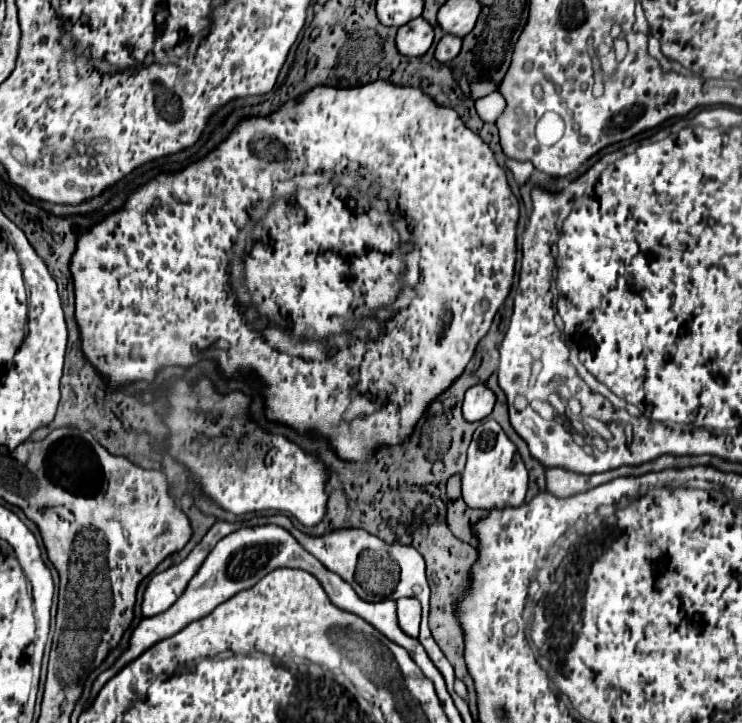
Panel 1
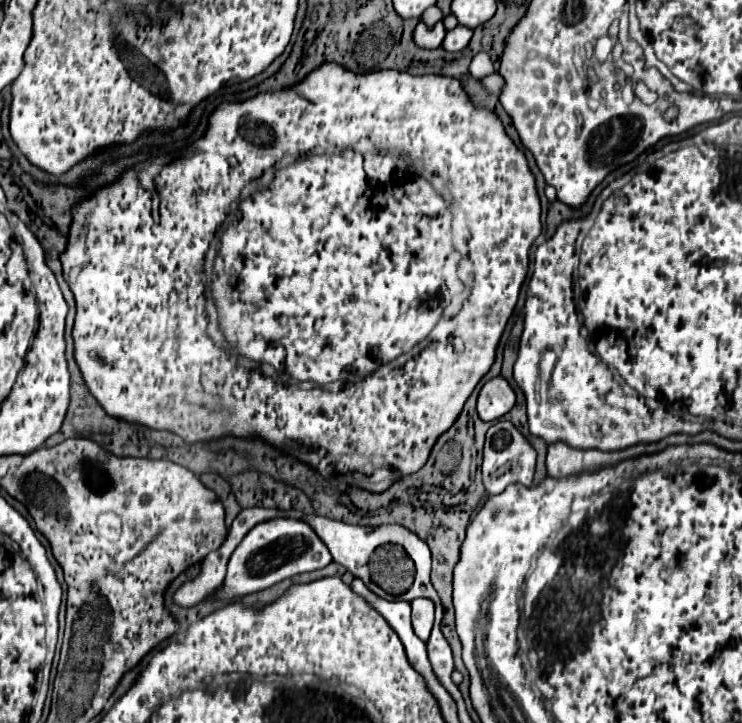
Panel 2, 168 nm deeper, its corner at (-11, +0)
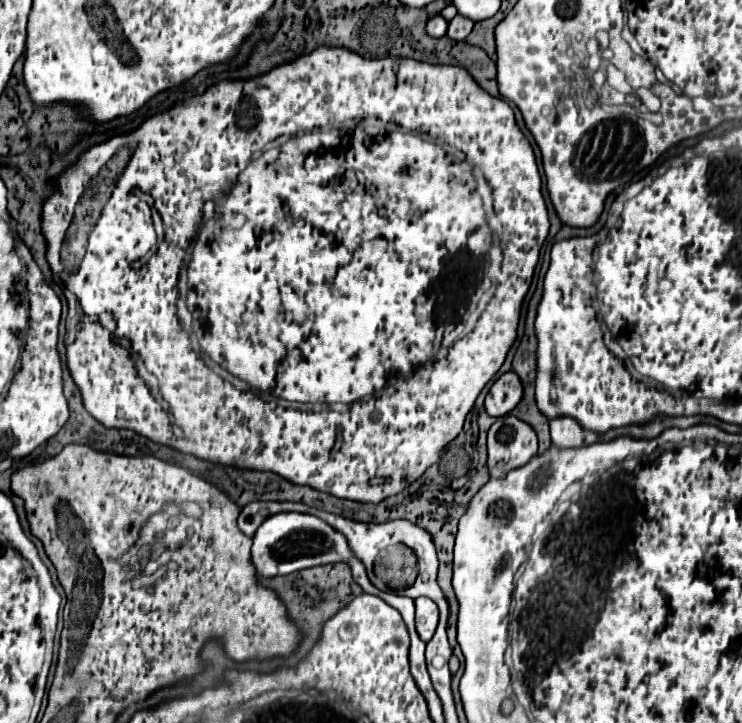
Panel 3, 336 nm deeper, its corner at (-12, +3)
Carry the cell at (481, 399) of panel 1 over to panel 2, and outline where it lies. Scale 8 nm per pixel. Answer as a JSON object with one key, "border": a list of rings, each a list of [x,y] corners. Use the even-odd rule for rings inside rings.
{"border":[[[497,376],[483,384],[479,398],[477,398],[477,412],[479,418],[485,422],[499,420],[503,414],[507,414],[515,404],[515,392],[507,384],[505,378]]]}

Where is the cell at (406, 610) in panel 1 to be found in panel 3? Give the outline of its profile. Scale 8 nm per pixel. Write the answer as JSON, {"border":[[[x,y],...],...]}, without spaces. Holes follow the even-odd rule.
{"border":[[[418,597],[414,603],[416,603],[418,635],[424,639],[424,643],[428,643],[436,631],[436,625],[438,625],[438,607],[436,607],[436,603],[432,603],[426,597]]]}

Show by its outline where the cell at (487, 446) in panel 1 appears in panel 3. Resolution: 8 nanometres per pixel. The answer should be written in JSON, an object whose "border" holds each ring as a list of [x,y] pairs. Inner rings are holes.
{"border":[[[500,417],[488,431],[490,477],[504,477],[510,469],[526,465],[538,453],[534,429],[512,417]]]}

